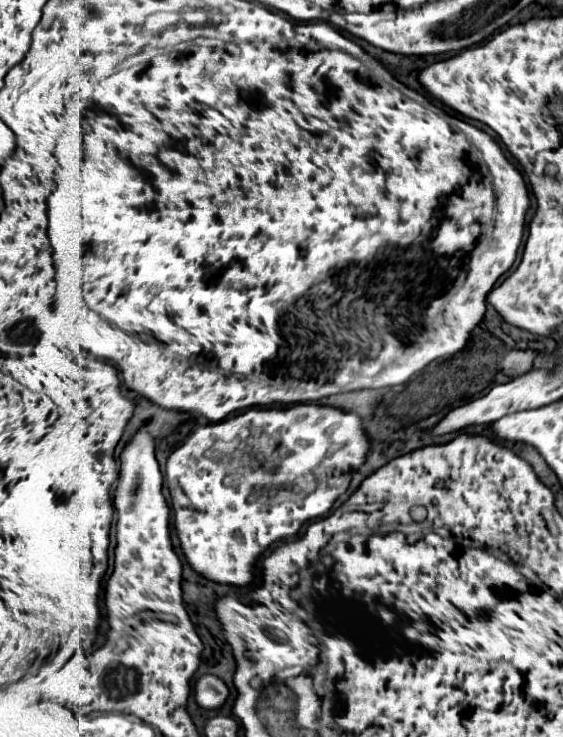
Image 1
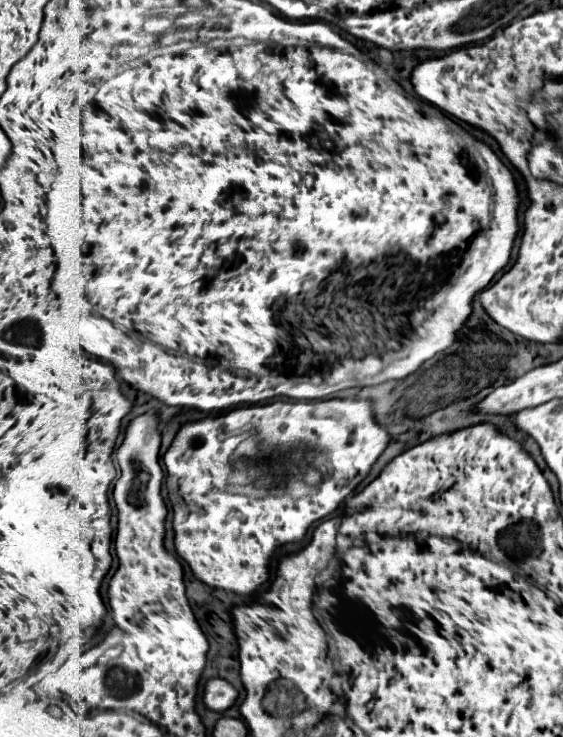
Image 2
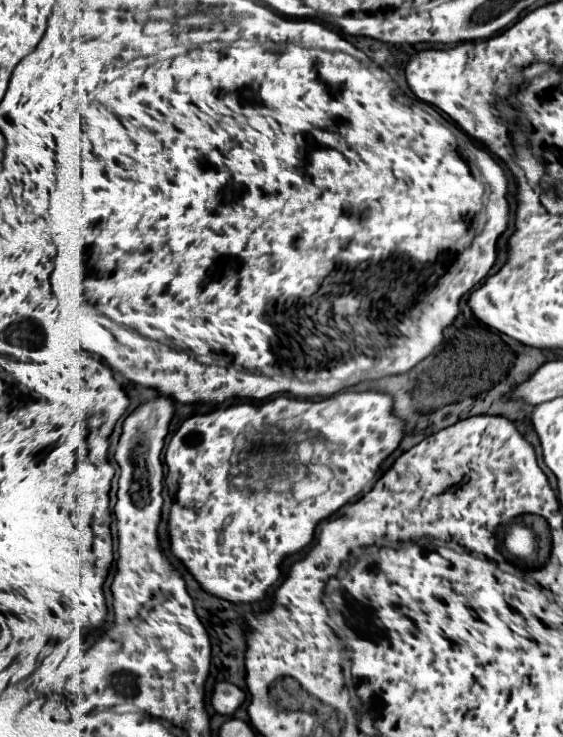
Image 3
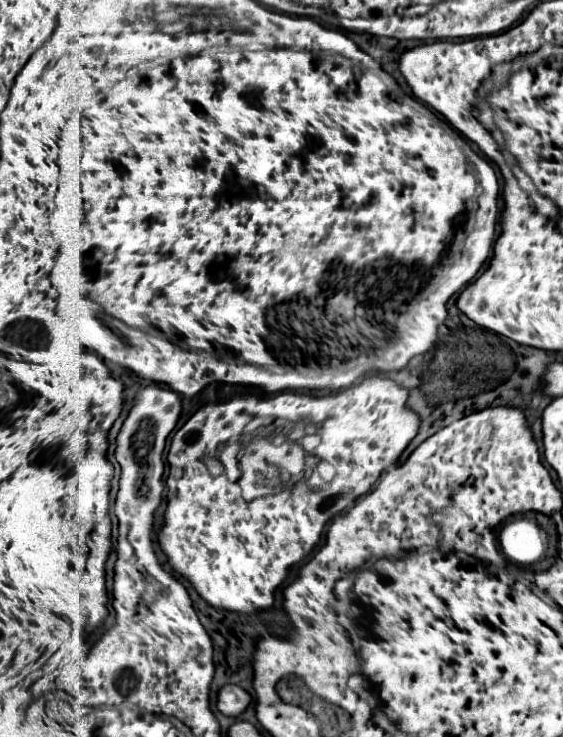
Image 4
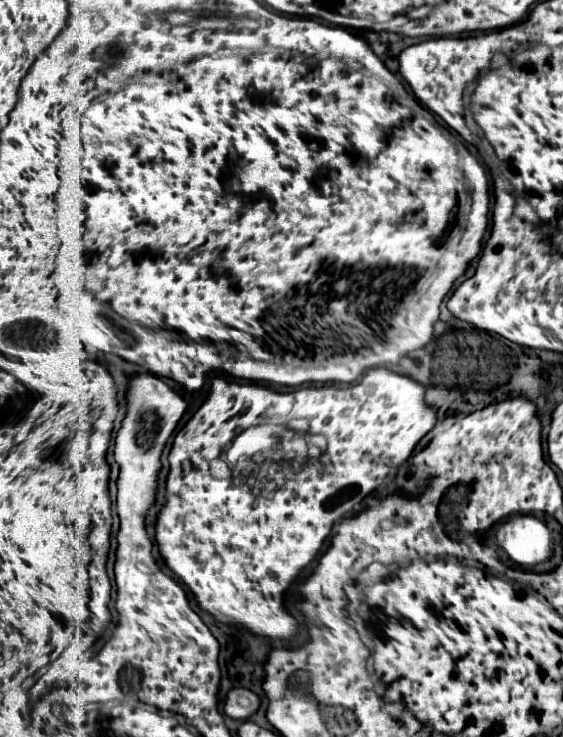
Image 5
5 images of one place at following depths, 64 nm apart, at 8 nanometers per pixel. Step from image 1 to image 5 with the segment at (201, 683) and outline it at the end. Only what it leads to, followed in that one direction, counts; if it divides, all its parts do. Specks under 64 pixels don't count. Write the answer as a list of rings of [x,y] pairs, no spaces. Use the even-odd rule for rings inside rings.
[[[232,688],[224,698],[224,712],[234,720],[250,718],[260,706],[260,698],[246,688]]]

